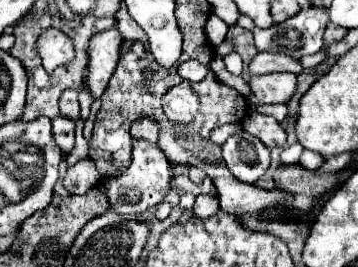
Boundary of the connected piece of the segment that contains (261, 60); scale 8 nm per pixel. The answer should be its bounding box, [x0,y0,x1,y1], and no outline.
[250,53,304,75]

